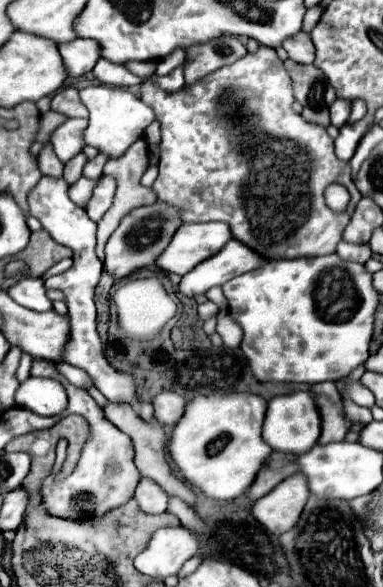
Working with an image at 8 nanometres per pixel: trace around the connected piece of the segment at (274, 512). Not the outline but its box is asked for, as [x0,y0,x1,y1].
[251,474,309,536]

